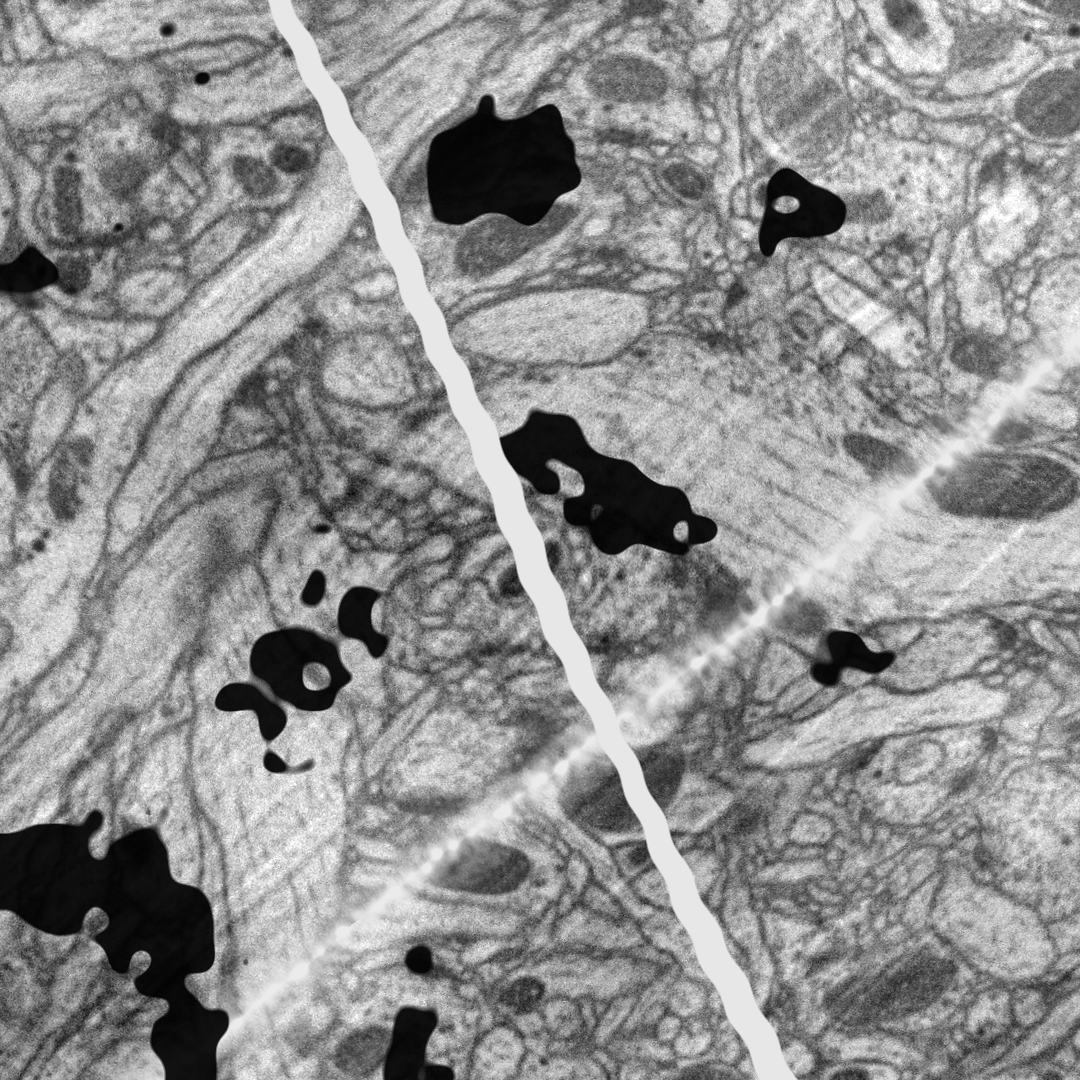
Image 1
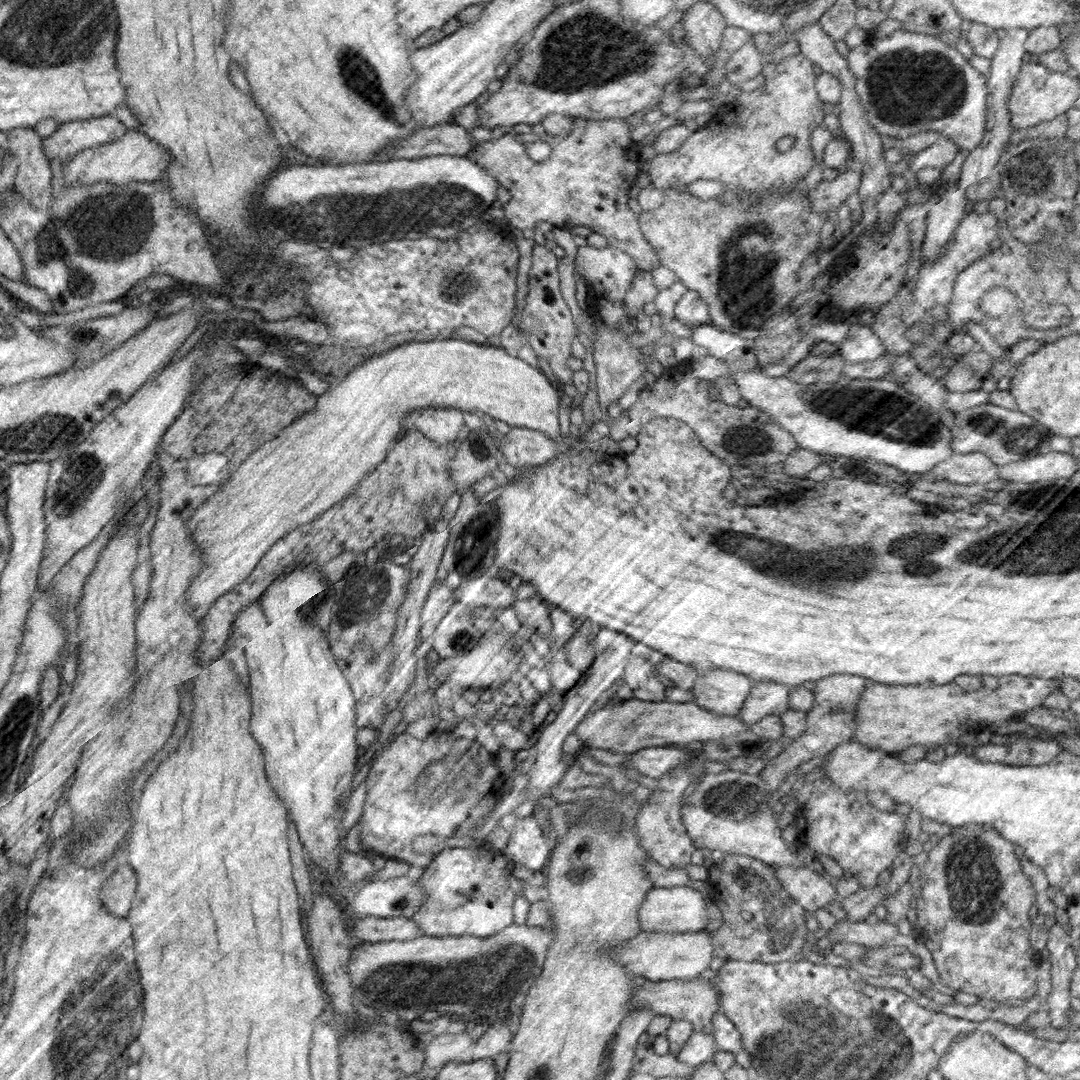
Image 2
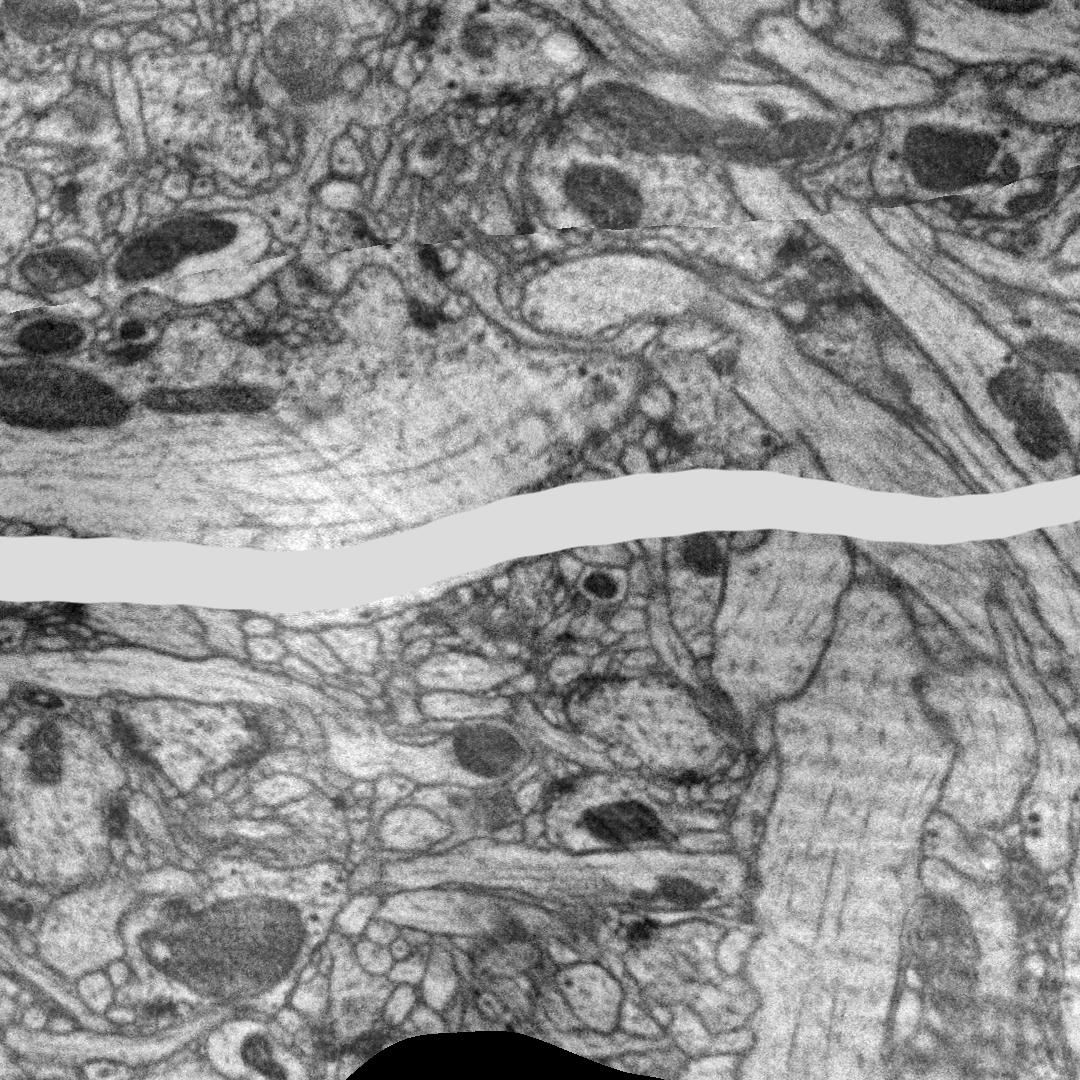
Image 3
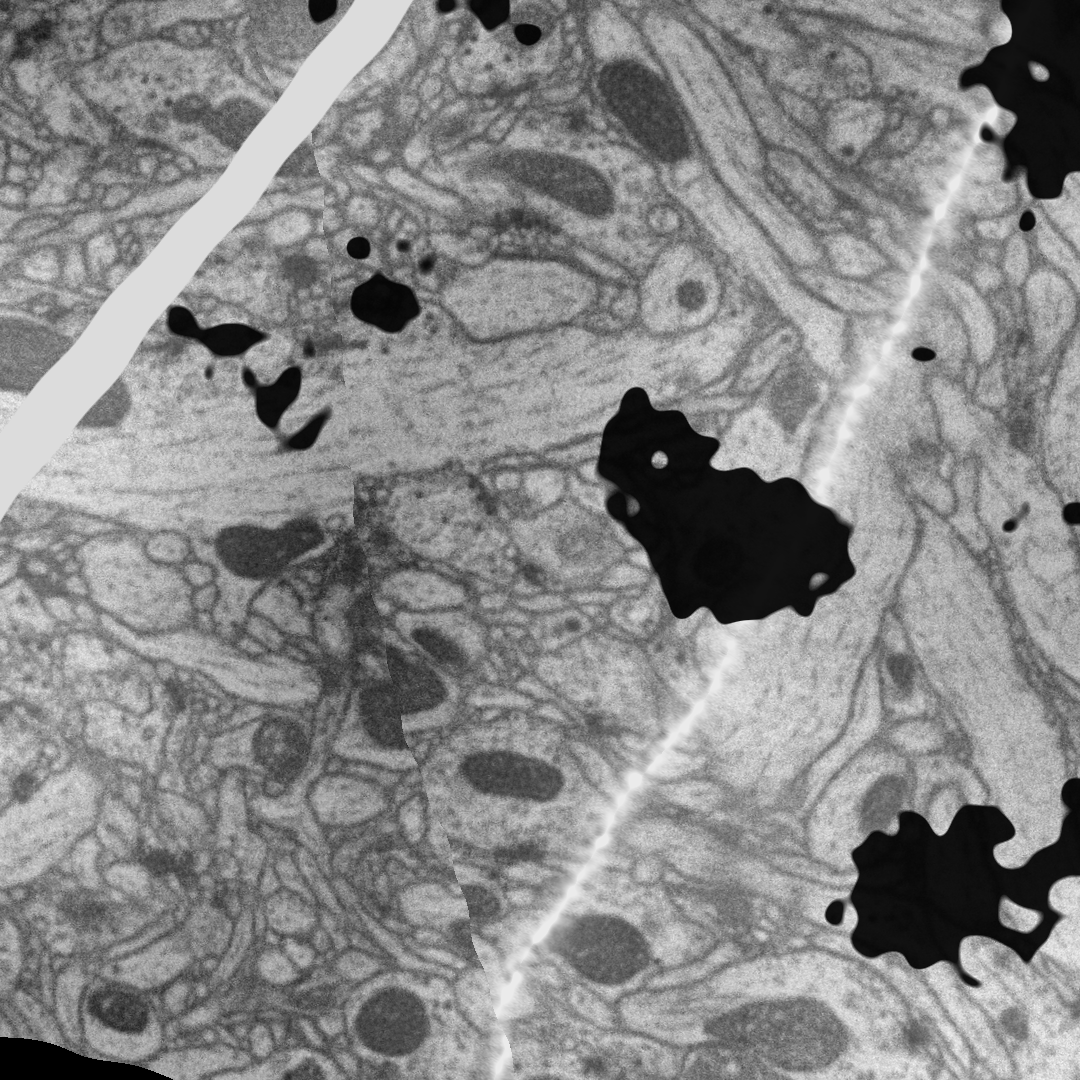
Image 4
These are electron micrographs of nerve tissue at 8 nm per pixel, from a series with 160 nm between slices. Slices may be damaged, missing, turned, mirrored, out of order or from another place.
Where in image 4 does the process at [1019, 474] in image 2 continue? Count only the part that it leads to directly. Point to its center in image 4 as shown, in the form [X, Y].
[43, 264]

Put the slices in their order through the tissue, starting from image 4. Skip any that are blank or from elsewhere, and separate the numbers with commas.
4, 1, 3, 2

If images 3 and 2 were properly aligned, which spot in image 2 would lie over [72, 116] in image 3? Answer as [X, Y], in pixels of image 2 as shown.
[996, 286]

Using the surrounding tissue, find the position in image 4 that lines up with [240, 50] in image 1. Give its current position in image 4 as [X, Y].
[829, 26]

